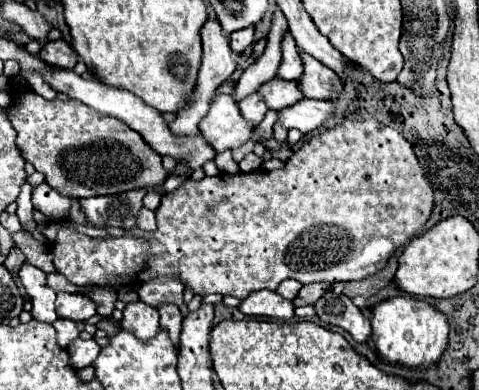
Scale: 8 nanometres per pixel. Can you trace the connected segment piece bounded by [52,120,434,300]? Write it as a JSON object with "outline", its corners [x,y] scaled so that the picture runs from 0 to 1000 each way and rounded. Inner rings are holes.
{"outline":[[[722,308],[714,323],[701,323],[693,333],[676,333],[672,344],[651,349],[647,359],[639,359],[618,390],[614,400],[597,415],[597,426],[589,436],[530,436],[530,441],[501,441],[501,446],[455,446],[447,456],[422,456],[418,467],[409,462],[388,462],[376,482],[367,482],[355,497],[338,503],[334,533],[326,538],[326,569],[330,569],[330,590],[326,595],[296,595],[292,585],[276,585],[267,590],[267,605],[255,610],[188,610],[175,600],[163,600],[150,585],[125,585],[113,626],[109,626],[109,651],[113,651],[113,682],[125,703],[134,703],[150,728],[175,733],[175,728],[221,728],[234,713],[271,713],[280,728],[284,723],[309,723],[322,708],[372,708],[388,733],[397,733],[409,754],[472,754],[472,759],[493,759],[501,769],[518,764],[518,754],[534,749],[534,744],[576,744],[580,728],[597,713],[622,718],[630,728],[656,728],[656,723],[735,723],[735,718],[760,718],[777,703],[785,703],[789,692],[797,692],[810,672],[810,662],[818,656],[818,646],[827,646],[835,631],[843,631],[852,615],[860,615],[864,605],[873,605],[885,585],[885,574],[894,569],[898,549],[906,533],[906,492],[902,477],[894,467],[894,456],[885,451],[885,431],[877,426],[860,374],[852,359],[839,354],[835,338],[827,338],[823,328],[802,323],[789,308]]]}

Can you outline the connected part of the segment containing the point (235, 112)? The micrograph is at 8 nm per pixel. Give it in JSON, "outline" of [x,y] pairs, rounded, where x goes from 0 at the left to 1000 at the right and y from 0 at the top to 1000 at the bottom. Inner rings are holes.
{"outline":[[[451,246],[438,272],[434,297],[418,313],[418,338],[451,390],[468,390],[472,379],[497,379],[518,364],[530,344],[534,323],[505,303],[497,267],[484,246]]]}

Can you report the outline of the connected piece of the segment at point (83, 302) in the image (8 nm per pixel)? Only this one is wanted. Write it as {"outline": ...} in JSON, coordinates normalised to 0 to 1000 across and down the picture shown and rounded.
{"outline":[[[121,749],[117,800],[121,800],[125,815],[171,826],[171,821],[184,821],[184,815],[192,815],[200,805],[200,779],[192,774],[192,764],[171,759],[171,754]]]}

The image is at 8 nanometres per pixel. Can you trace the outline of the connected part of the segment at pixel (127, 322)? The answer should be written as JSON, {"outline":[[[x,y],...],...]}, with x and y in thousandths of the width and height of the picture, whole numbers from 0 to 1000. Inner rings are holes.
{"outline":[[[296,769],[263,779],[259,815],[251,831],[255,831],[255,841],[284,856],[284,867],[292,867],[292,872],[313,872],[334,851],[330,795]]]}

